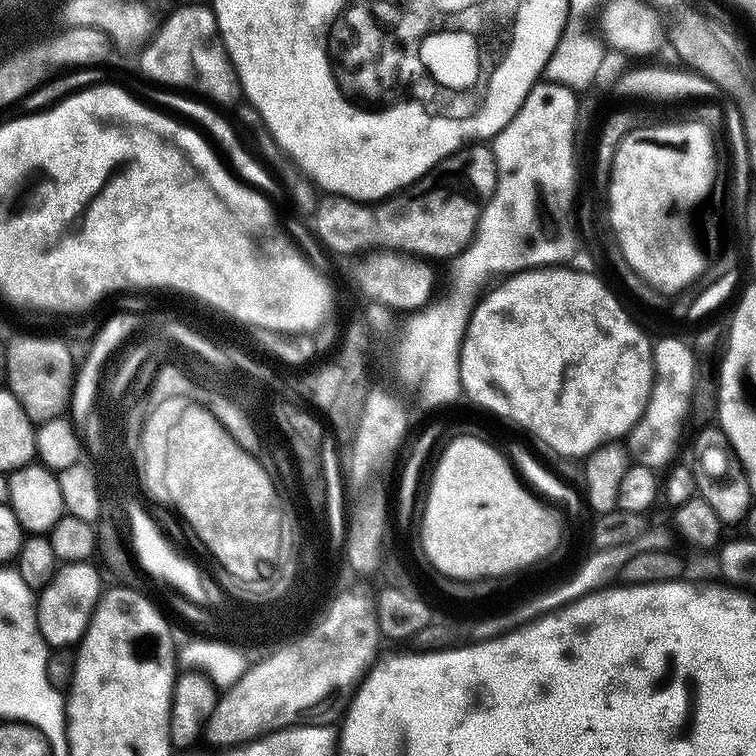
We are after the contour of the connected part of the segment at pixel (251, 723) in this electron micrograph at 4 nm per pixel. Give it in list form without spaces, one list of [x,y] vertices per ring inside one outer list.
[[[365,592],[363,596],[344,596],[344,600],[336,600],[336,608],[332,608],[332,616],[323,613],[325,622],[315,635],[308,636],[304,643],[295,647],[285,648],[280,656],[275,656],[267,663],[257,659],[217,699],[214,710],[204,728],[203,739],[212,744],[235,746],[247,744],[249,740],[256,740],[270,732],[278,732],[281,728],[291,728],[299,725],[303,716],[309,716],[309,721],[324,722],[332,712],[332,704],[340,700],[340,695],[349,688],[355,689],[377,659],[376,647],[382,644],[380,627],[376,621],[376,606],[373,597]]]

